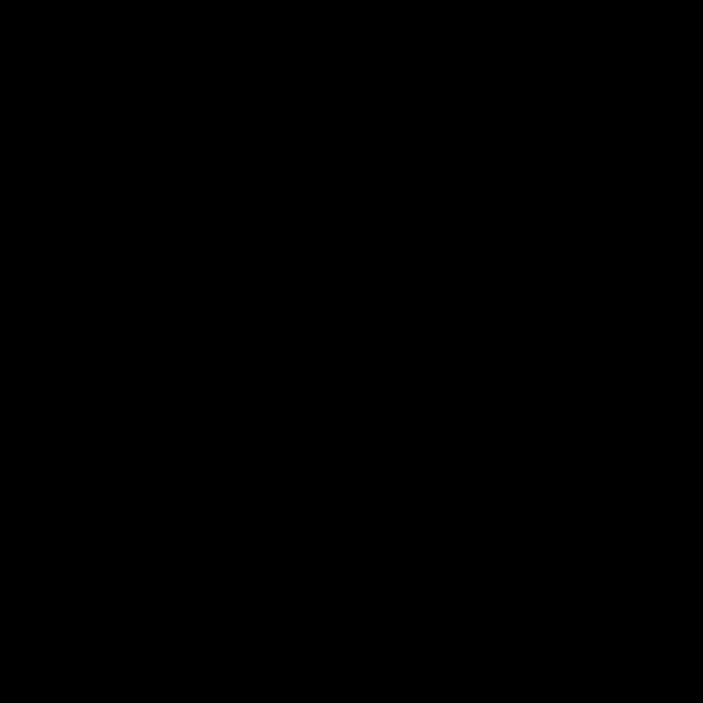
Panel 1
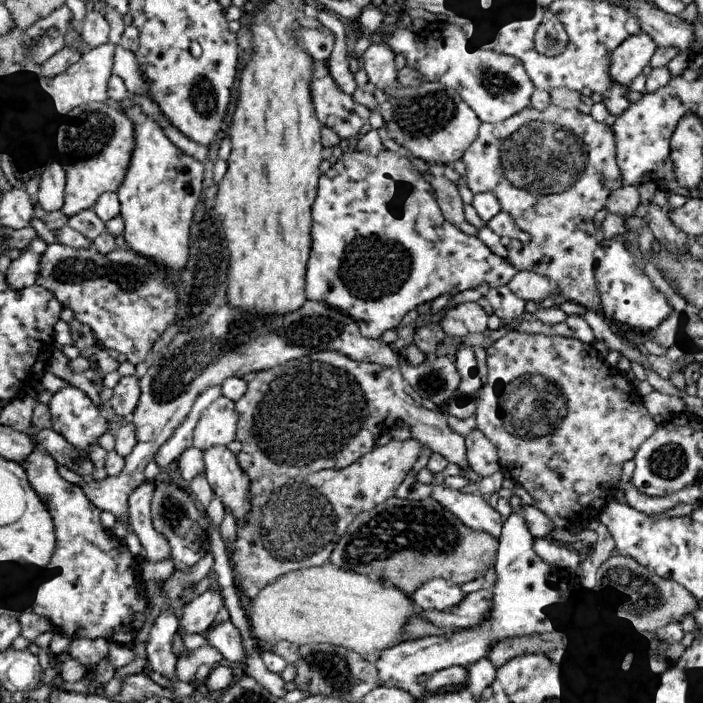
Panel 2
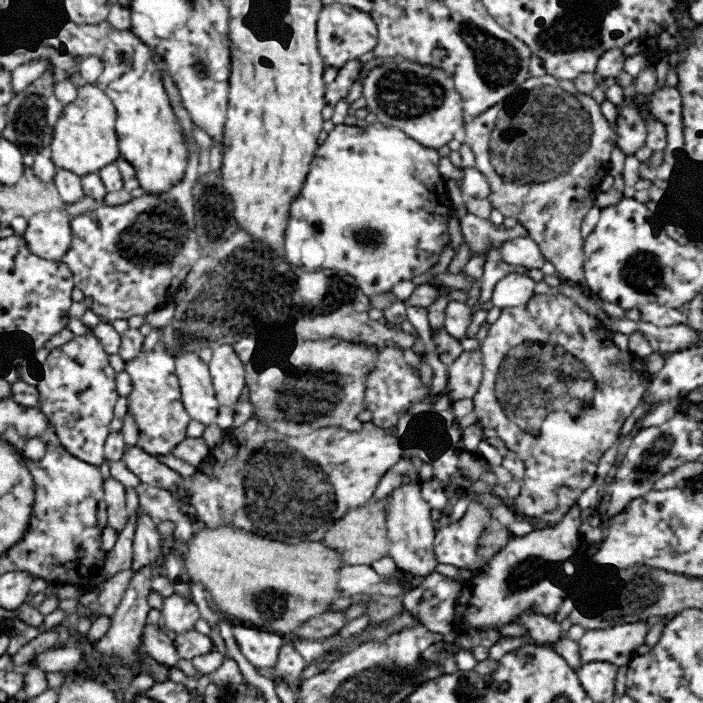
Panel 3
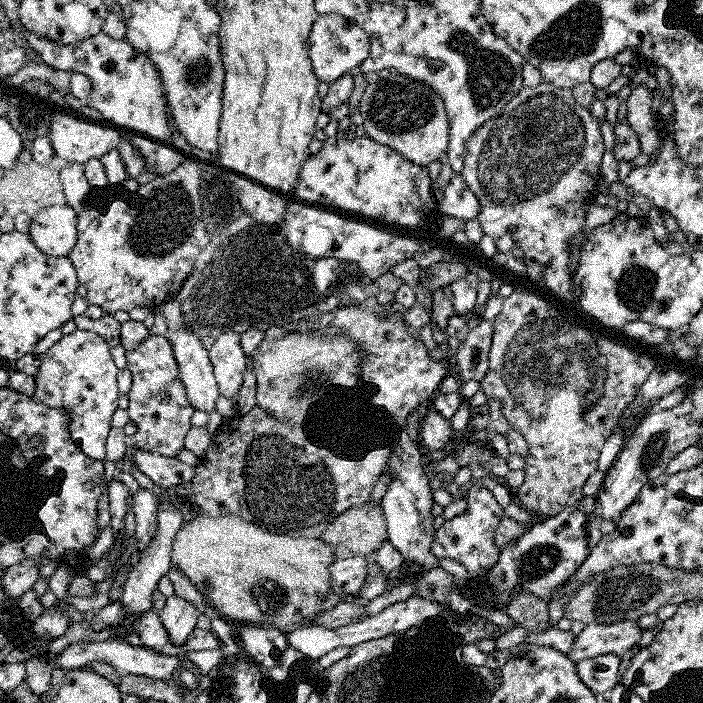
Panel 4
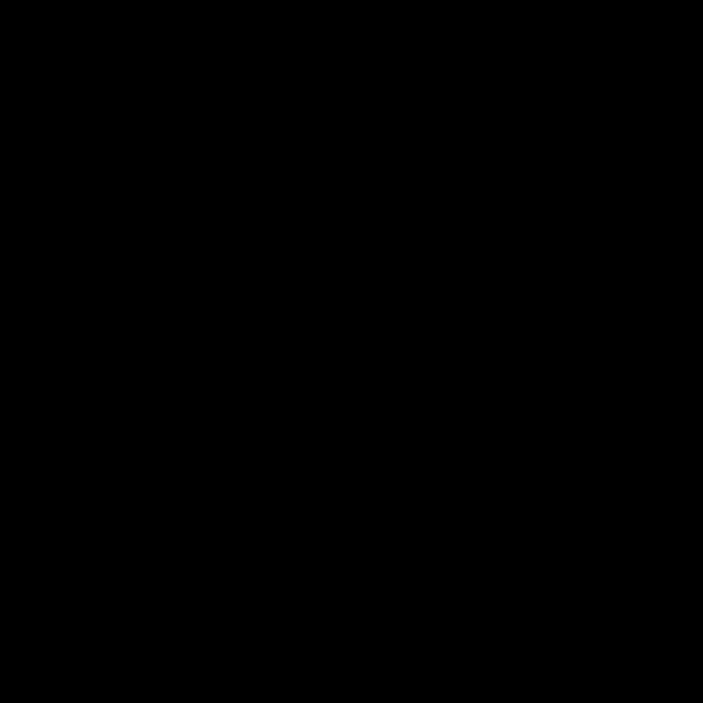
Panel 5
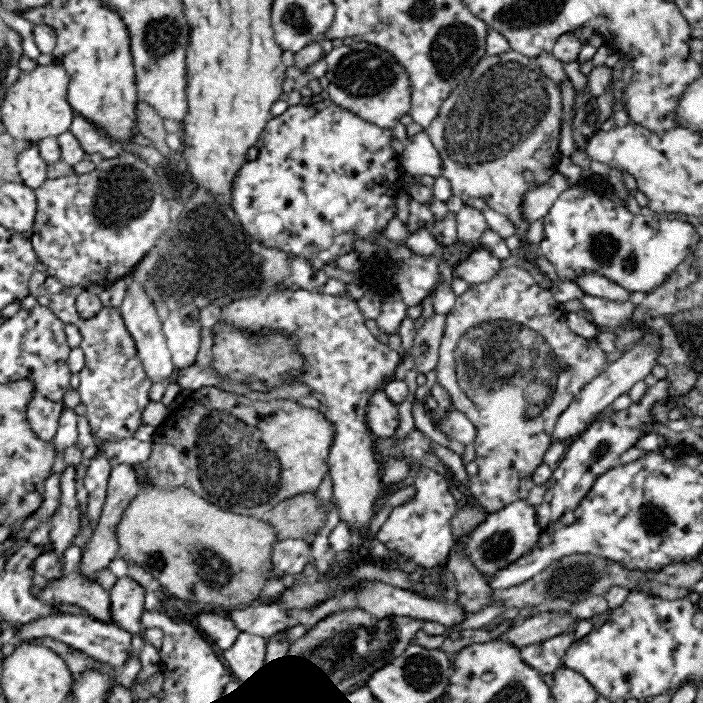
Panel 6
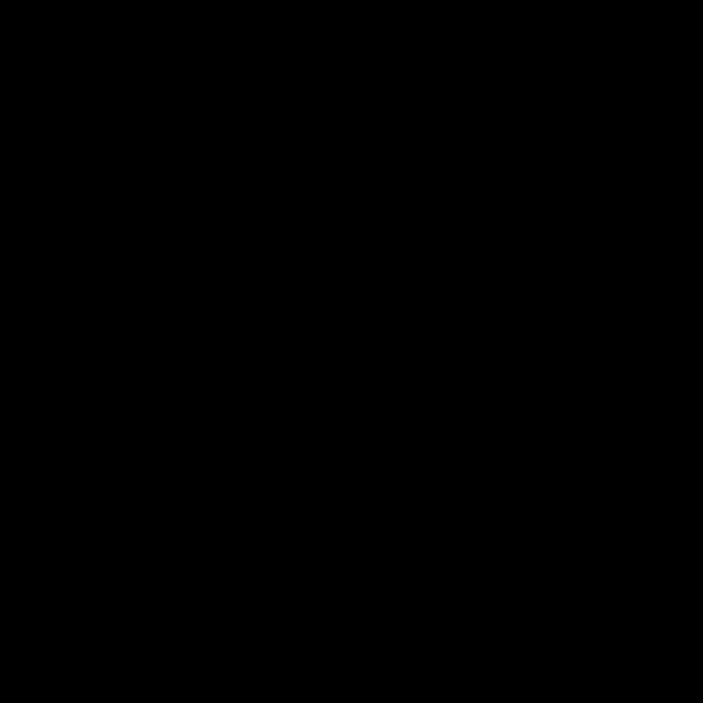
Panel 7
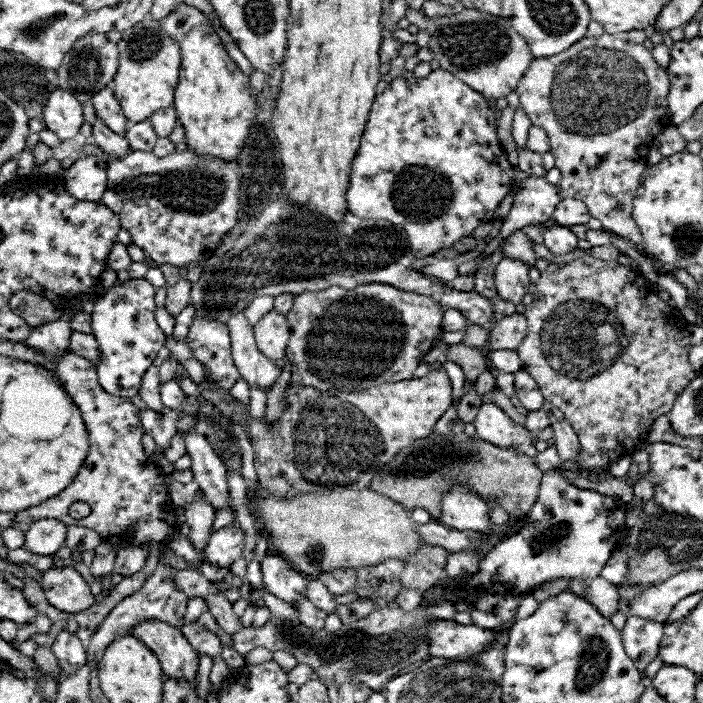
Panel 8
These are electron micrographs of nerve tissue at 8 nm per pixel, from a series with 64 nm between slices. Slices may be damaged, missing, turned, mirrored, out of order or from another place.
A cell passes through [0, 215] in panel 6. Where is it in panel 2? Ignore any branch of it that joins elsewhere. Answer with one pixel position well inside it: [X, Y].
[22, 273]

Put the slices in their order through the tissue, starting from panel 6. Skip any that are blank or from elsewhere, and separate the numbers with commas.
6, 4, 3, 8, 2

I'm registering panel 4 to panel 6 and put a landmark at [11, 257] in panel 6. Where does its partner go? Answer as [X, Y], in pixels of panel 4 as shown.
[54, 283]

